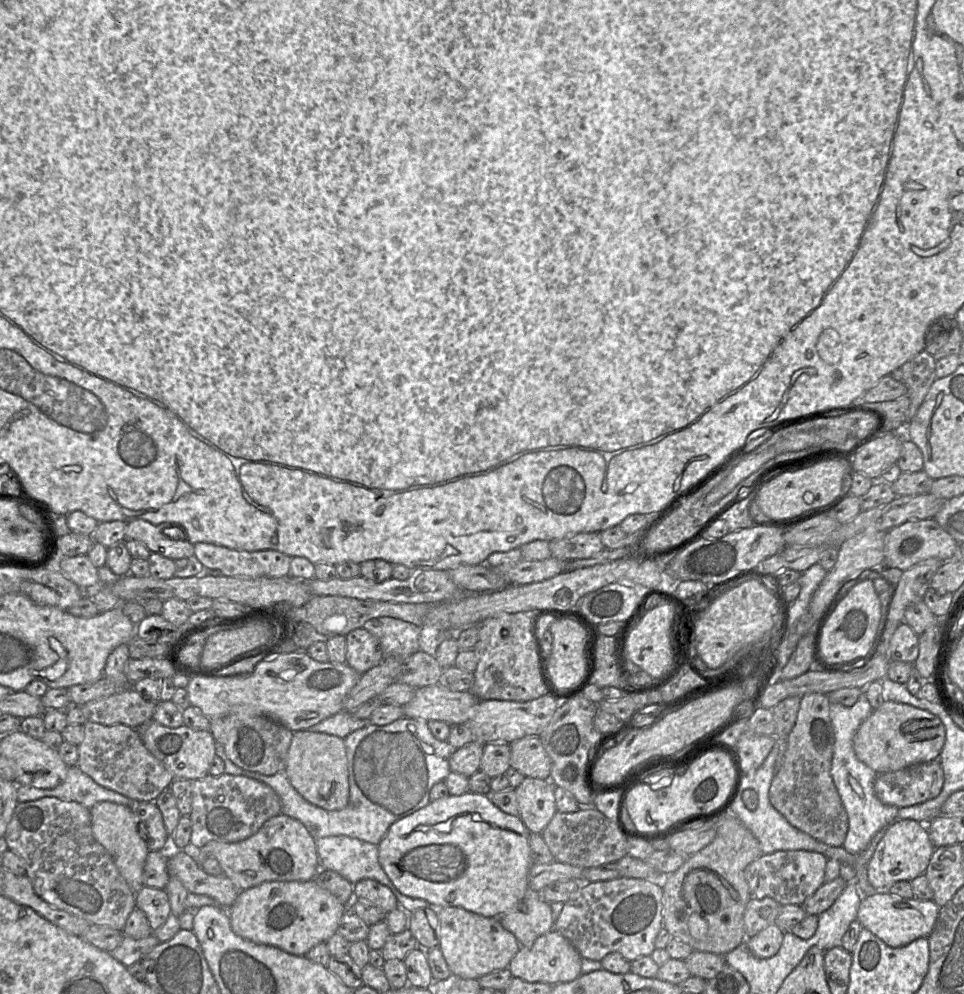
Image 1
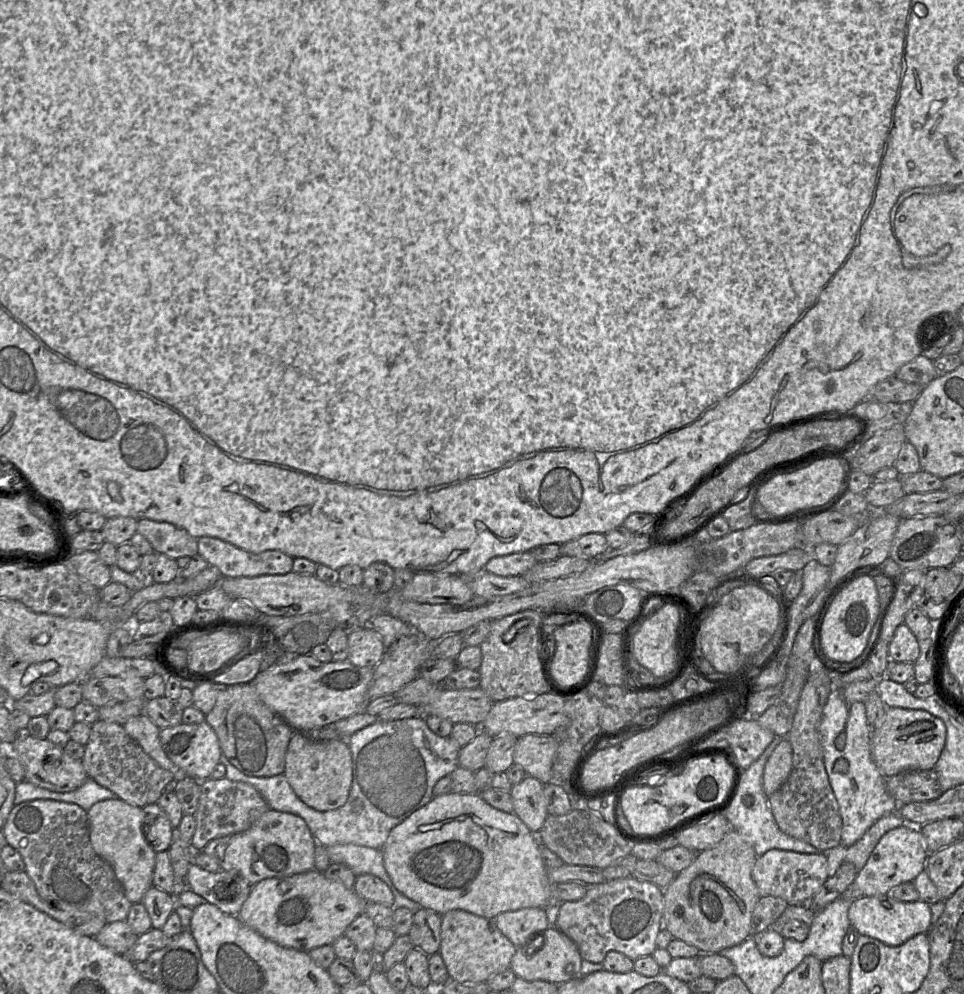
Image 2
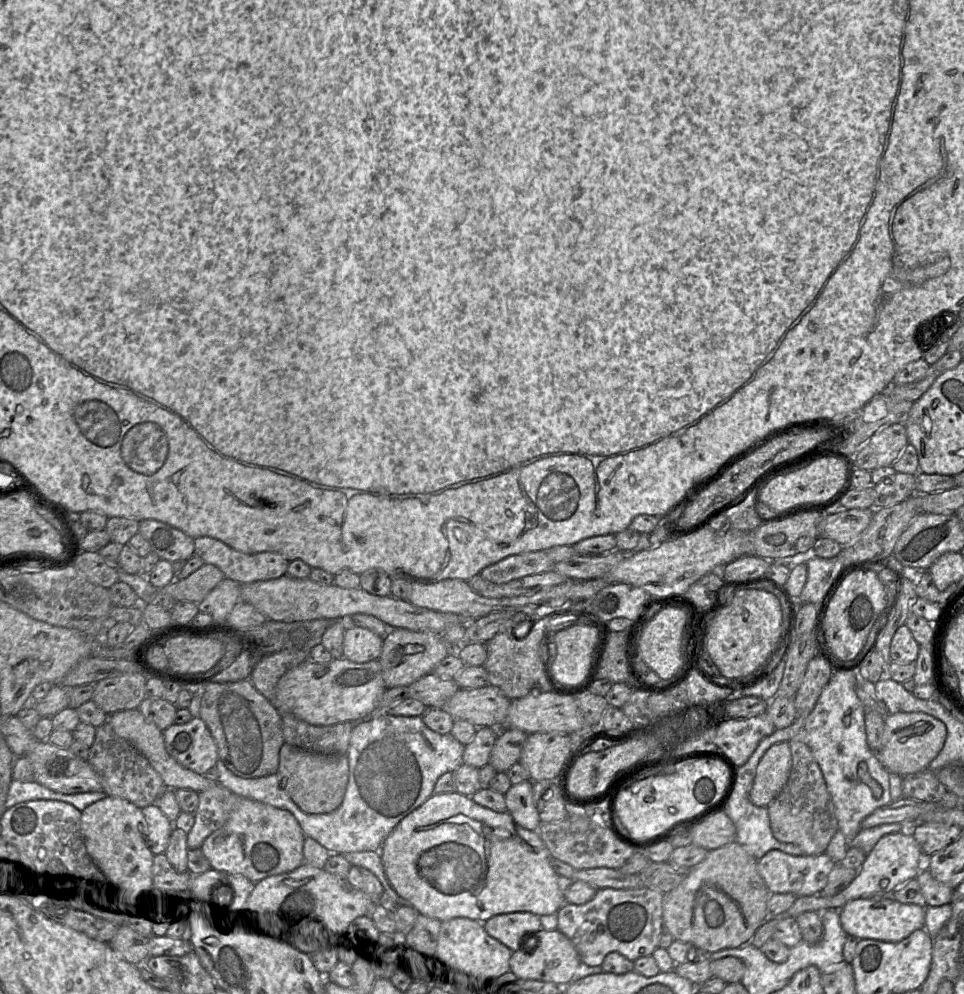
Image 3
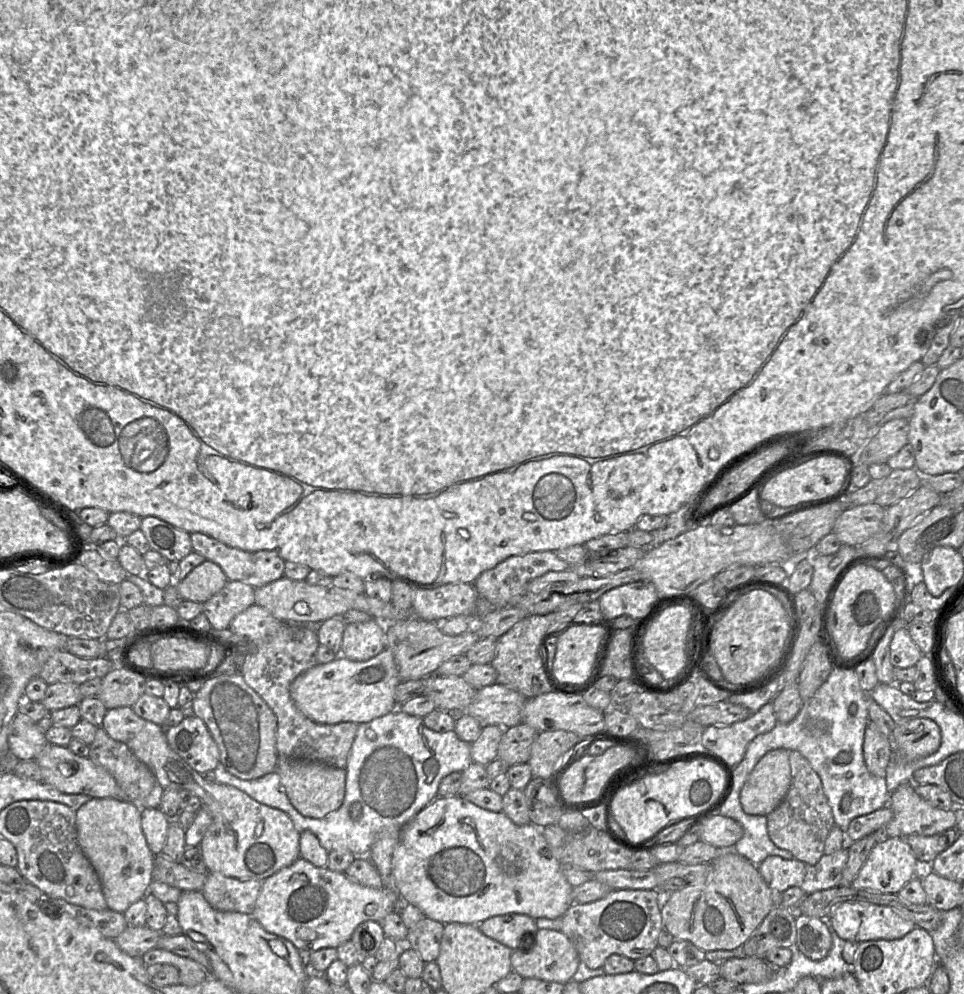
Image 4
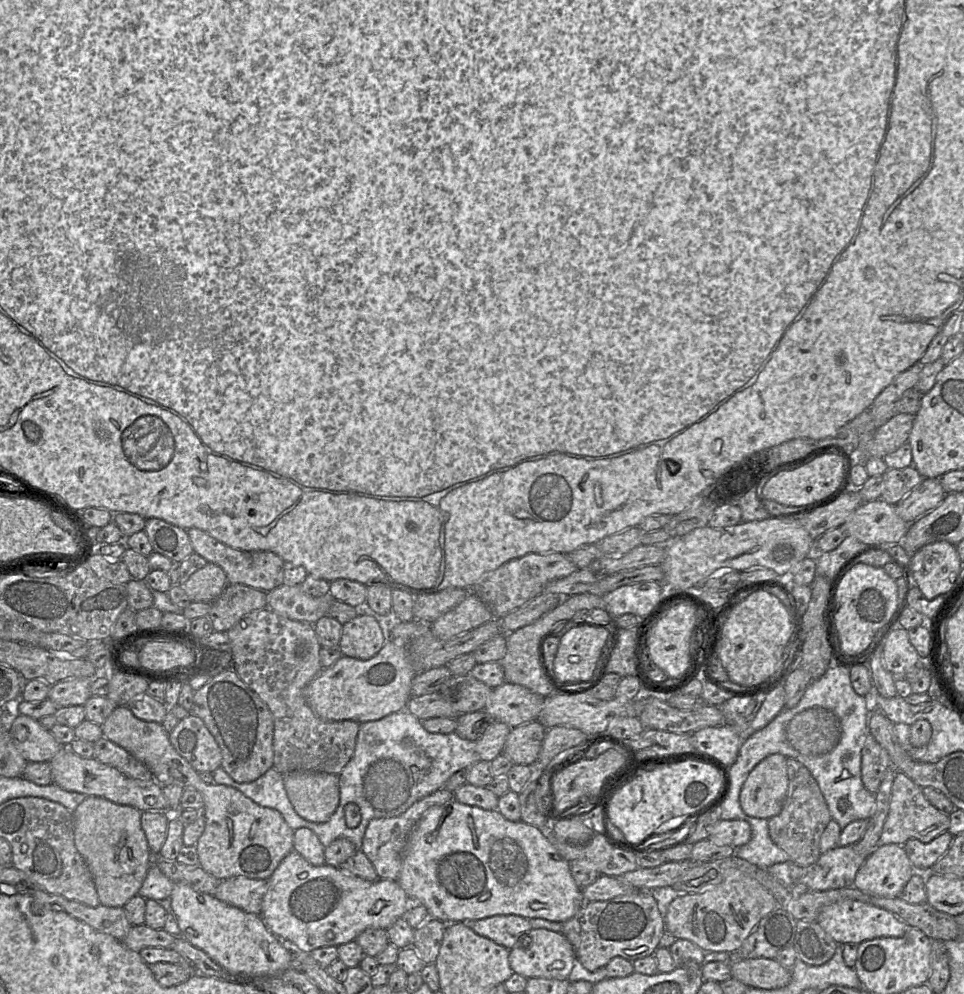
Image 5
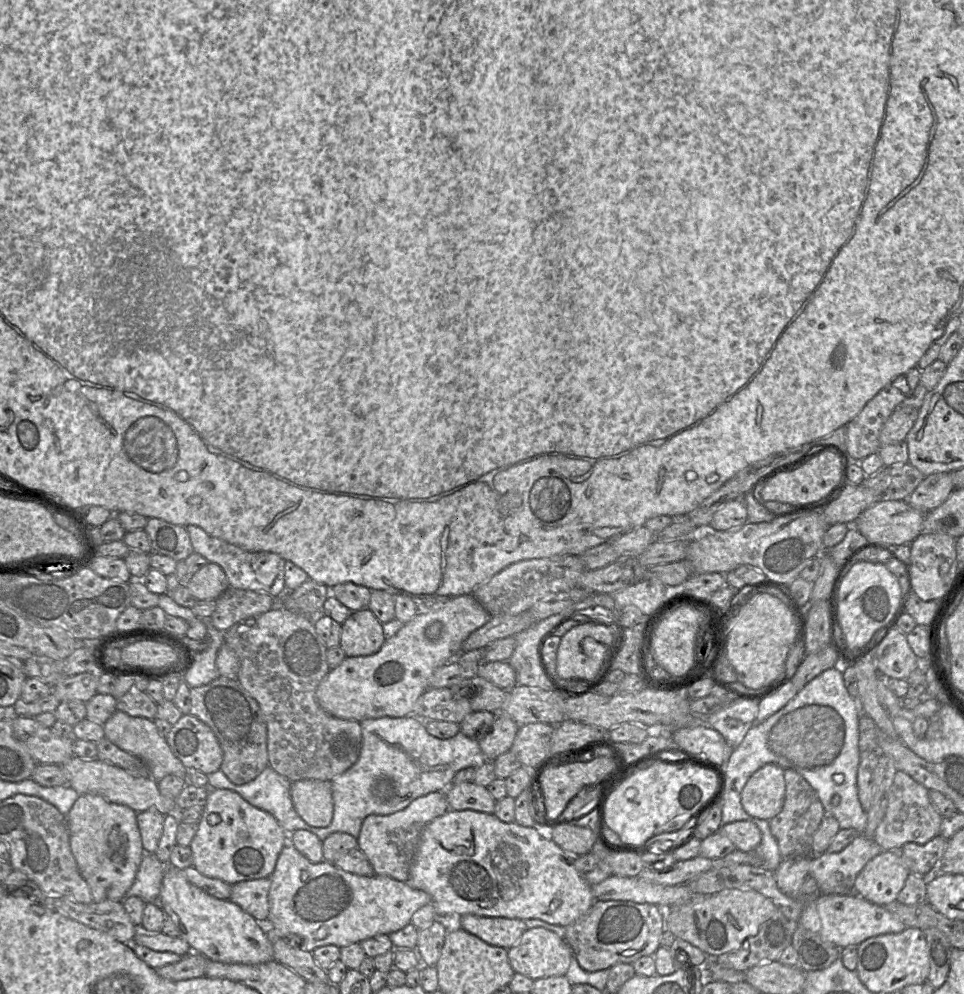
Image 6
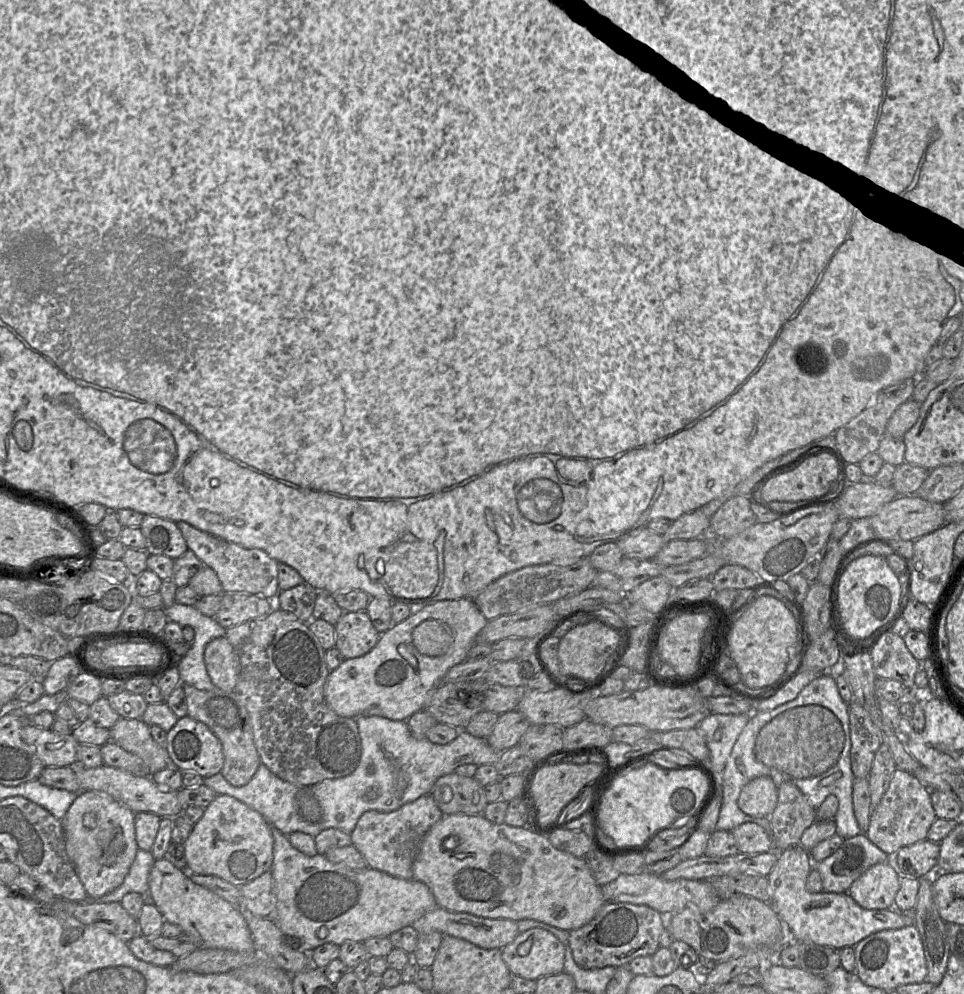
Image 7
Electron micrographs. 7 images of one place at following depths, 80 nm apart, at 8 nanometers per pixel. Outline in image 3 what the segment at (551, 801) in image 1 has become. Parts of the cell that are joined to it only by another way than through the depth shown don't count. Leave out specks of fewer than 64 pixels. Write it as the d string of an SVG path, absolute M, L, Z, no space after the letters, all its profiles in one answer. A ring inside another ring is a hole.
M533 781L512 785L504 796L507 812L514 821L527 830L538 831L541 821L534 805Z

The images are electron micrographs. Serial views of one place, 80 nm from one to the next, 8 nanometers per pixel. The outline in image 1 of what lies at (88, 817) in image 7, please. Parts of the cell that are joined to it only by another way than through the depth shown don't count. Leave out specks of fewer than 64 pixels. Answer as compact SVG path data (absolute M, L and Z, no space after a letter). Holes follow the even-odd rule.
M102 801L91 809L91 827L94 838L109 852L115 865L134 893L138 893L144 886L144 865L149 848L146 841L139 835L139 819L132 808Z

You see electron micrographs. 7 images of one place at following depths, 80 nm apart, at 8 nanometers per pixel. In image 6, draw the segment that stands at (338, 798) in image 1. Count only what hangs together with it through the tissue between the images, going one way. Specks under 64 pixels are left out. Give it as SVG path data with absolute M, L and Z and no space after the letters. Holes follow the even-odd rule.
M299 780L291 783L290 794L297 814L310 826L326 827L333 818L331 781Z

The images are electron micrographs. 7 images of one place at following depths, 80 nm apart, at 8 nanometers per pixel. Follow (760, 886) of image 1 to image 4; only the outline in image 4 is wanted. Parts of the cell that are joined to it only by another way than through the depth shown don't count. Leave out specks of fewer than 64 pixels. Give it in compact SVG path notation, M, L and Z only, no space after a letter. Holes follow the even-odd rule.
M846 847L832 854L824 854L814 865L797 859L787 860L774 855L764 859L758 865L758 871L775 894L781 894L790 887L799 887L806 894L812 894L816 891L840 887L842 872L846 866L847 860L848 850Z

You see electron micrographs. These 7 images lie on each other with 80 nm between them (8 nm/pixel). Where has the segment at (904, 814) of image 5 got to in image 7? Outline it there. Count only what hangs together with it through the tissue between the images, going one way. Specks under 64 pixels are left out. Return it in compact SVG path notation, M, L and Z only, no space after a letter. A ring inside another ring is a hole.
M896 769L888 789L871 813L867 837L887 854L896 854L904 846L927 839L928 830L937 818L930 793L913 774Z

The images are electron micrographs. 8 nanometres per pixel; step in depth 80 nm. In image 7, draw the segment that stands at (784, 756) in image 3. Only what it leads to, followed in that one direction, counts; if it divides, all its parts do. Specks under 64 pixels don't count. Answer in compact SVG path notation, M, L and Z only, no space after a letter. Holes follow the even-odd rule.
M769 776L749 781L737 799L739 809L754 817L769 817L776 807L778 788Z

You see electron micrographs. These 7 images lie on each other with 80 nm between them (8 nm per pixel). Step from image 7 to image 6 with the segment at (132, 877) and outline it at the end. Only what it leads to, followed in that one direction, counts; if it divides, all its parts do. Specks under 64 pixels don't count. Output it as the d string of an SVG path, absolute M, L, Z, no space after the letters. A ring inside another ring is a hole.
M145 853L135 881L125 898L138 896L146 903L159 901L166 865L157 858L155 853Z

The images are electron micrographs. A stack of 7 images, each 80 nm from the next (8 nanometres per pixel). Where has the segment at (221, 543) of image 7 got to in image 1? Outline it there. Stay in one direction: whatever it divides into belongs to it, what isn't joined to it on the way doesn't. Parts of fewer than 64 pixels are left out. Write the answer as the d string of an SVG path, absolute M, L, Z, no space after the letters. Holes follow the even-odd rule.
M212 543L194 544L194 556L206 570L218 570L230 577L272 577L290 575L292 557L274 549L235 550Z

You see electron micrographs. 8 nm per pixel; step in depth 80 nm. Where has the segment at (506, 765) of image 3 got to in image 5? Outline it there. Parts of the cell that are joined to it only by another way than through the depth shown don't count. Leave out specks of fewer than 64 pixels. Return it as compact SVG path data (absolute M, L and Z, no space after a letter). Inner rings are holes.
M538 720L511 728L502 754L514 764L535 766L546 731Z

